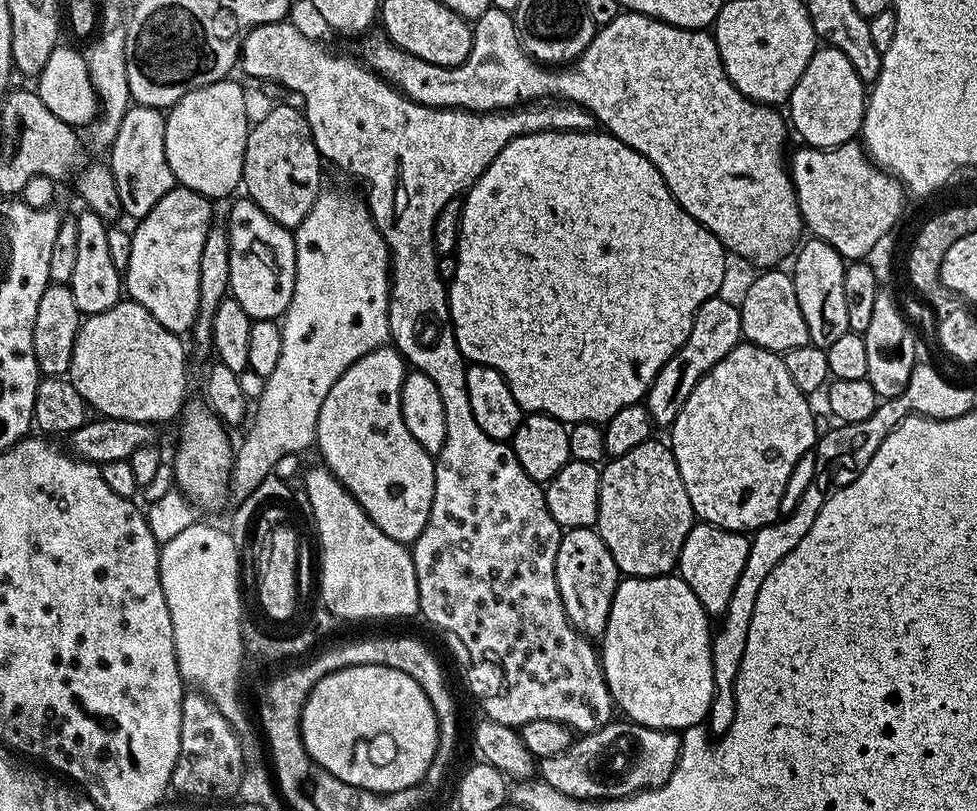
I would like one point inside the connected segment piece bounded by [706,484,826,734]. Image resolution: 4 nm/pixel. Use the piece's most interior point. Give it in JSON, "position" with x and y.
{"position":[768,545]}

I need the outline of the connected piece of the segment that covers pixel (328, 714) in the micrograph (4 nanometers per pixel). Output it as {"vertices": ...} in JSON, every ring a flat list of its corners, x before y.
{"vertices":[[371,664,370,666,343,668,320,679,313,686,300,715,300,735,304,737,304,749,308,751,309,761,323,771,342,778,342,782,350,782,350,786,365,788,371,792,397,792,419,784,428,773,428,767,431,766,432,760,436,756,436,746,440,743,440,723,436,721,436,715,430,706,430,698,424,693,422,686,418,686,418,682,414,682,414,678,410,678,410,674,402,674,402,670,390,670,390,666]]}

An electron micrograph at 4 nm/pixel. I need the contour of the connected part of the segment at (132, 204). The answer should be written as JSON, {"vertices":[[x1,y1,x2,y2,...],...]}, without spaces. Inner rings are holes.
{"vertices":[[136,104,129,107,127,114,122,118,122,126,118,126,118,134,110,145,112,151,112,185,116,187,116,193,120,199,120,207,123,215,139,218,150,211,170,187,170,173,166,162,166,116,161,109,151,108,145,104]]}

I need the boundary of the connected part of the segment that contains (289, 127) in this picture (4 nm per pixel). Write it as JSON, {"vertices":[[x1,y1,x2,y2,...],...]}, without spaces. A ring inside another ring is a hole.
{"vertices":[[277,103,262,122,251,125,246,138,242,188,247,199,254,201,274,222,295,230,321,195,320,164,322,157,316,149,308,119,299,107]]}

